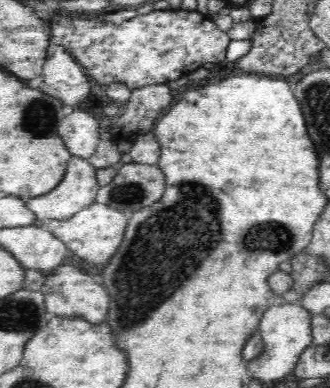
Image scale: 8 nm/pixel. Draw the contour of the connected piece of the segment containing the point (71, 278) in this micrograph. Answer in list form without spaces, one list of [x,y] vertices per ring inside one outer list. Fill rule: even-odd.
[[[62,263],[45,274],[44,284],[40,292],[50,315],[82,316],[90,322],[106,321],[108,307],[108,293],[104,285],[100,285],[92,275],[84,273],[82,269]]]

